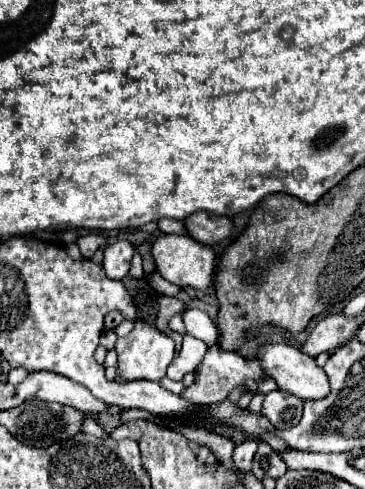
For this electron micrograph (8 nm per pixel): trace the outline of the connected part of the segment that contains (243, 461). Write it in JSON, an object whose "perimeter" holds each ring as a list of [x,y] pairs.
{"perimeter":[[[246,441],[244,445],[236,445],[236,449],[234,449],[234,463],[236,463],[236,467],[240,471],[250,471],[252,457],[254,457],[256,449],[258,449],[256,441]]]}

